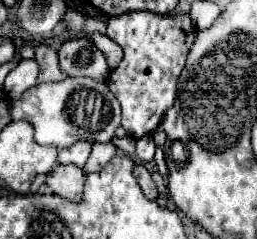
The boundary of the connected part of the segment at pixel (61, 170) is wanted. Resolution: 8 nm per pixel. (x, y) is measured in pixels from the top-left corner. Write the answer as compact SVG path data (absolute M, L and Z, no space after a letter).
M57 165L53 169L53 173L47 177L47 185L49 189L63 197L63 199L71 199L71 201L81 201L83 199L83 185L85 185L85 177L87 171L75 165Z

